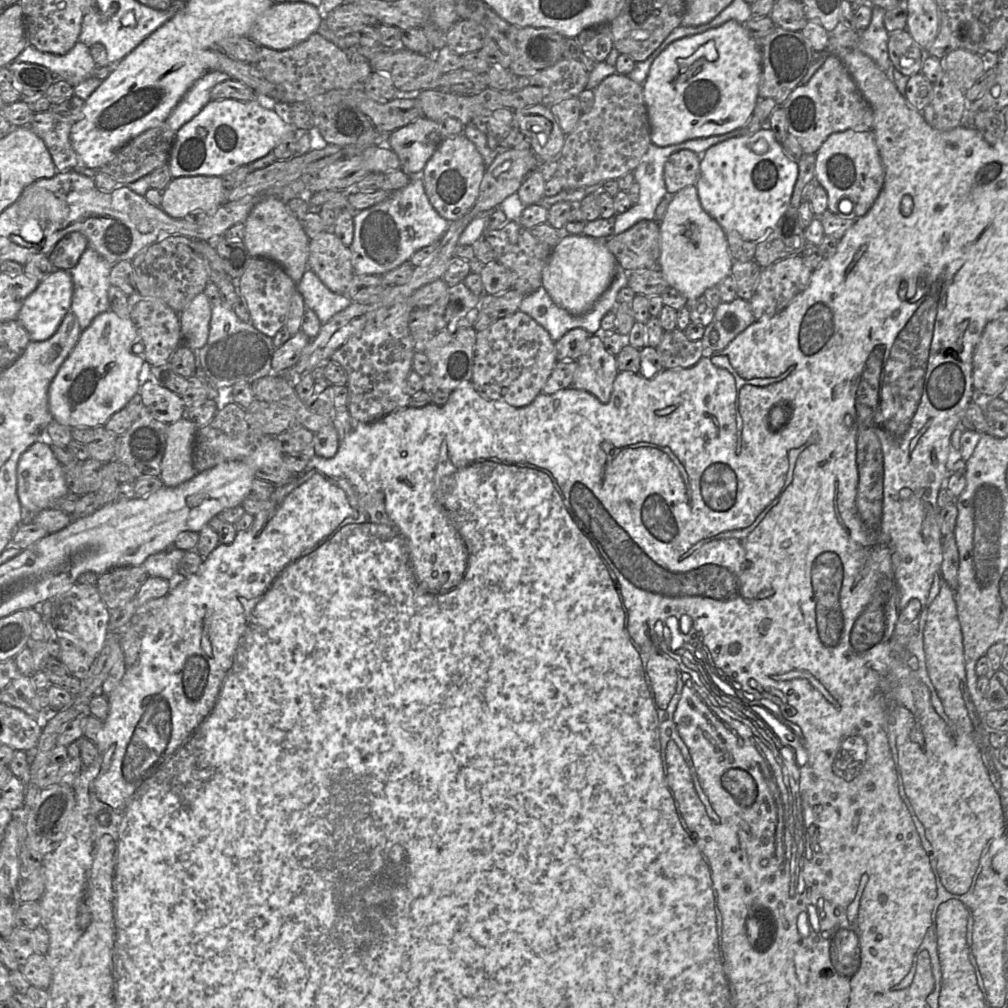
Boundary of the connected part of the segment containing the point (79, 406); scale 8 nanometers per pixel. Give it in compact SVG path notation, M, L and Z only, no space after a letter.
M110 309L98 314L91 324L81 331L77 344L49 385L48 404L53 419L69 427L104 426L115 412L139 393L139 373L144 360L132 350L136 339L136 328L129 317L121 318Z

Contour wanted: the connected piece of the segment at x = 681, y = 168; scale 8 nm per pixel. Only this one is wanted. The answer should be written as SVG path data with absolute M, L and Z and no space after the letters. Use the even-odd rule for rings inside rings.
M691 150L672 153L664 165L664 181L668 196L695 186L700 175L700 157Z

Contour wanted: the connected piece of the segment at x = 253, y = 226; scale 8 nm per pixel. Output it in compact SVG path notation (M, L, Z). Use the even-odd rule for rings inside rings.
M274 196L264 198L252 208L244 225L243 242L250 255L278 263L297 284L308 269L308 243L310 239L297 216L287 207L286 202Z

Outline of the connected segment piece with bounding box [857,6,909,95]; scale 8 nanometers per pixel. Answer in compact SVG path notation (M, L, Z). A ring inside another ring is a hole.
M872 6L871 21L868 27L860 33L857 49L869 56L881 70L885 71L898 91L904 95L909 77L900 73L889 59L890 33L884 26L884 14L884 9Z

